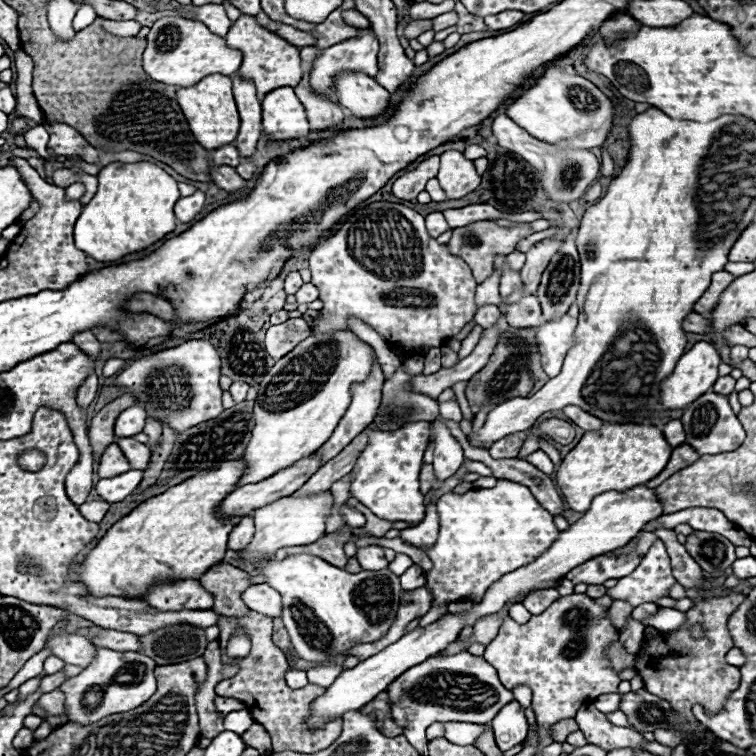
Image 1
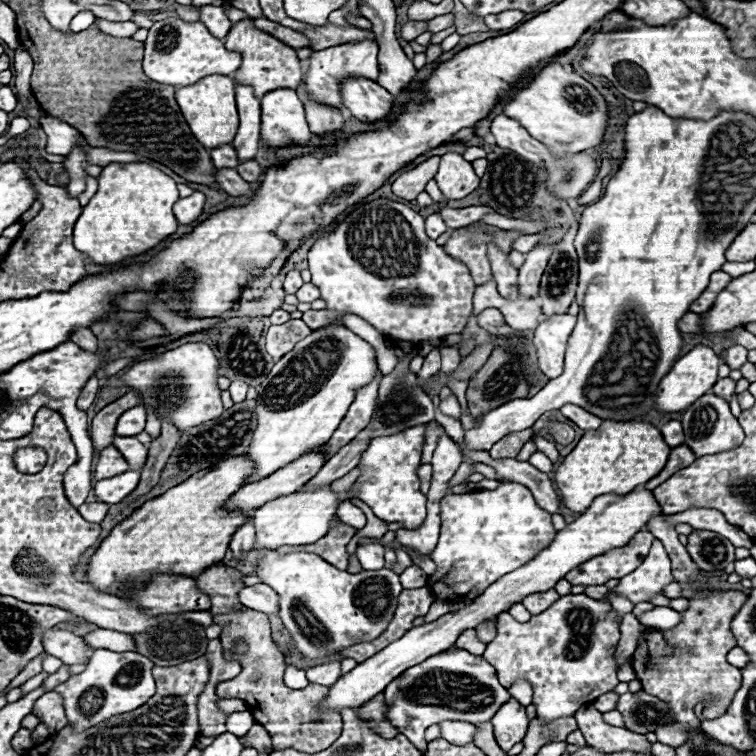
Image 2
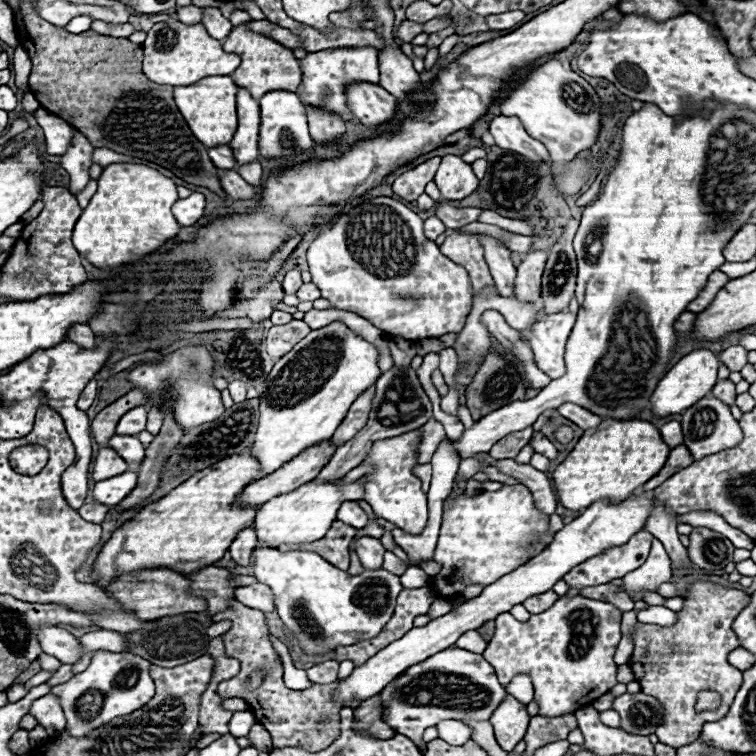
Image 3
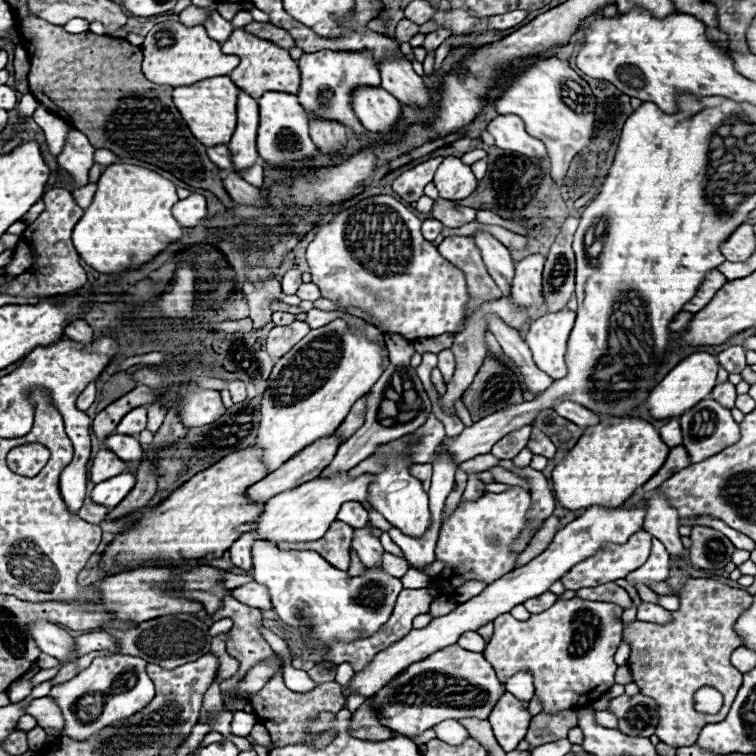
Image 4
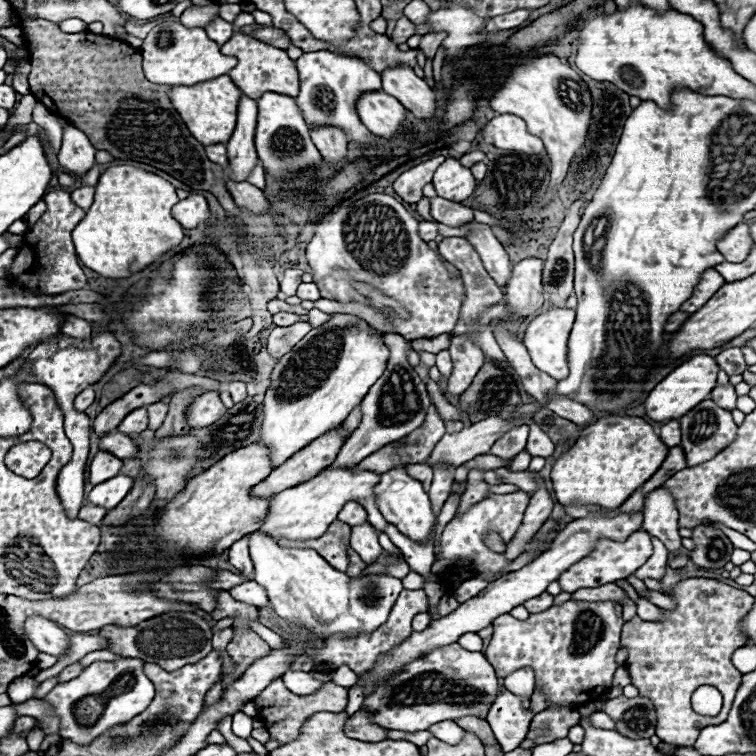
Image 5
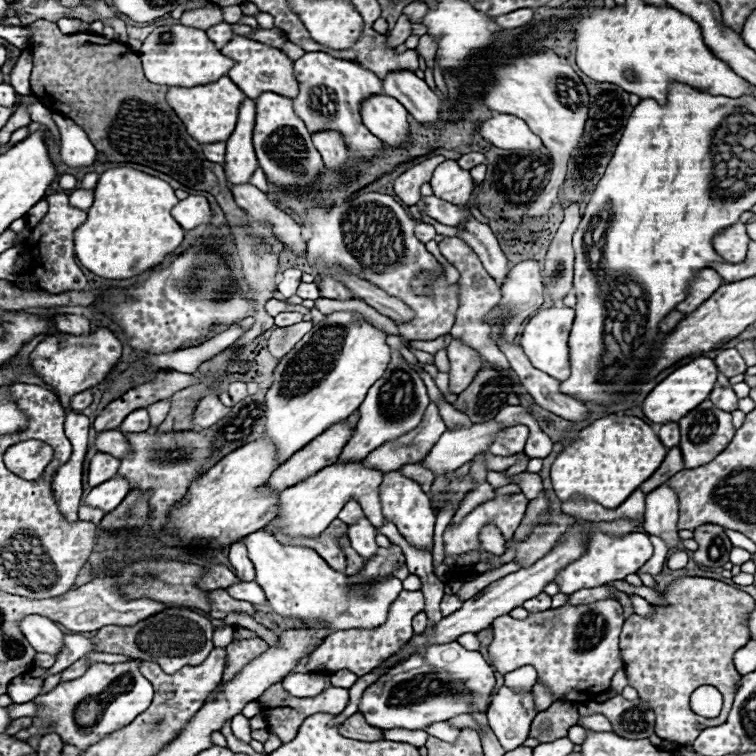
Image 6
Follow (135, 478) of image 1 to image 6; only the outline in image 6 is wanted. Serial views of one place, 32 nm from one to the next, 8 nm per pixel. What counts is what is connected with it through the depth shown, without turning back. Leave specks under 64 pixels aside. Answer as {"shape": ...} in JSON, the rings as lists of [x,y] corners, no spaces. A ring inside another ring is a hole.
{"shape":[[[112,478],[112,480],[106,480],[100,486],[92,488],[90,494],[84,498],[84,504],[92,506],[92,508],[100,508],[108,514],[124,500],[128,490],[130,488],[124,478]]]}

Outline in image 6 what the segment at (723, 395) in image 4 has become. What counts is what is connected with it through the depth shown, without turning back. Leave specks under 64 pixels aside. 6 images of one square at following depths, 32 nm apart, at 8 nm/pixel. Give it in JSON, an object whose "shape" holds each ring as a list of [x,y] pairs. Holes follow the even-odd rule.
{"shape":[[[714,388],[710,392],[710,398],[708,398],[714,406],[720,406],[720,410],[728,410],[728,412],[734,412],[738,410],[738,398],[736,394],[732,392],[732,388]]]}

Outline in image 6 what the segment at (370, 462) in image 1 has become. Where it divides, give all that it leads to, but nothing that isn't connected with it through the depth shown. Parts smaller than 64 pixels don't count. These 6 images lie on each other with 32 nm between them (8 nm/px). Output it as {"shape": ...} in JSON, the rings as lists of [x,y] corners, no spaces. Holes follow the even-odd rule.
{"shape":[[[400,470],[386,472],[384,482],[380,486],[380,502],[382,502],[384,518],[392,520],[398,526],[400,534],[404,534],[408,542],[412,542],[412,546],[420,546],[420,550],[432,550],[432,532],[434,532],[436,514],[430,508],[428,494],[422,492],[416,482],[404,478]]]}

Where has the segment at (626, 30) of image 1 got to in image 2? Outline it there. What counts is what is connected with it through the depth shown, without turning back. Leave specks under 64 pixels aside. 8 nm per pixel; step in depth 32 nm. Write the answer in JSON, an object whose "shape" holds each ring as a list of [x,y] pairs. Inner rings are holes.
{"shape":[[[612,10],[608,12],[604,18],[602,18],[602,32],[610,32],[614,28],[620,28],[622,24],[628,22],[628,16],[624,12],[618,12],[618,10]]]}

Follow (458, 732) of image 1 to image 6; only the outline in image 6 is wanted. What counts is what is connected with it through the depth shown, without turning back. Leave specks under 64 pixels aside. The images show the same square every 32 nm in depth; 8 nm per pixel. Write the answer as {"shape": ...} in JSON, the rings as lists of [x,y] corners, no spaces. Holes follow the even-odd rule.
{"shape":[[[434,722],[432,726],[426,726],[424,732],[428,732],[430,736],[440,738],[440,740],[444,740],[444,742],[454,742],[454,740],[458,738],[458,732],[460,732],[460,730],[448,726],[446,722]]]}

